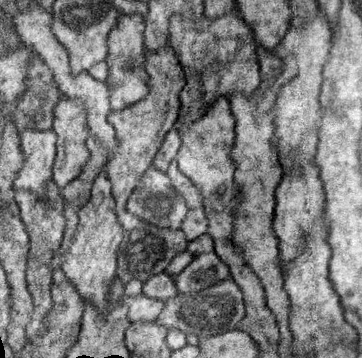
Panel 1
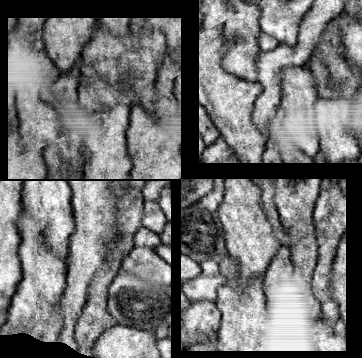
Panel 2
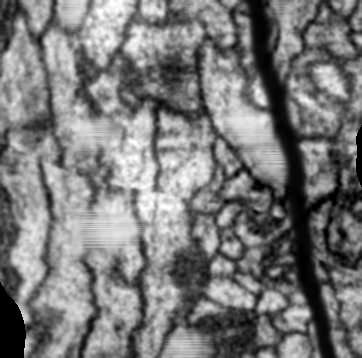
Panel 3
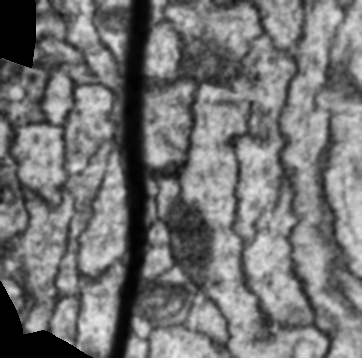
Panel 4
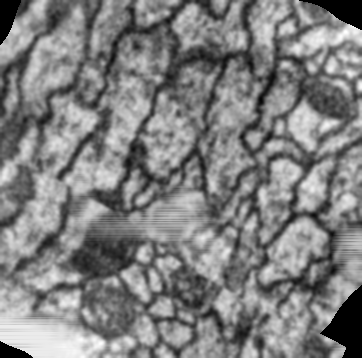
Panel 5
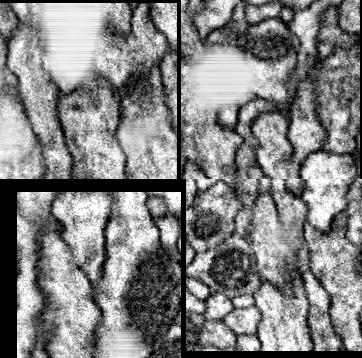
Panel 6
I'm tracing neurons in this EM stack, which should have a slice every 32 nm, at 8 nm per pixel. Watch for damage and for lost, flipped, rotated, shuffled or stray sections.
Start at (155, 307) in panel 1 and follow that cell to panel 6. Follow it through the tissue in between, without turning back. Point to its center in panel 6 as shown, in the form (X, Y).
(243, 321)

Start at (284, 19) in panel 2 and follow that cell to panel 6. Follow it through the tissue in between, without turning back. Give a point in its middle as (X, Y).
(270, 50)

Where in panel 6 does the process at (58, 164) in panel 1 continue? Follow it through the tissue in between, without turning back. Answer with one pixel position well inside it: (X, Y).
(271, 129)

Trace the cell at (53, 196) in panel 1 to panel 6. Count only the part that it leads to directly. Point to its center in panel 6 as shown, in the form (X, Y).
(354, 275)

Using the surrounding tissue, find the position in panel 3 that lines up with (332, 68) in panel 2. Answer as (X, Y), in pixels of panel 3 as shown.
(302, 105)

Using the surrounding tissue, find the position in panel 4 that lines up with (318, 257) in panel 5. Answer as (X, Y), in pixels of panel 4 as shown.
(16, 156)

